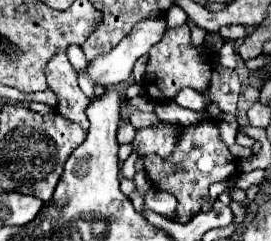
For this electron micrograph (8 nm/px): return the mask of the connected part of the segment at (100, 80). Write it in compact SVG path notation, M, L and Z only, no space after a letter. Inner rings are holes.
M158 17L158 19L140 21L140 23L132 29L132 33L130 33L122 43L118 43L110 53L104 53L104 55L92 59L92 63L88 63L86 69L78 71L78 83L80 83L80 89L84 91L84 95L92 99L96 87L110 87L110 85L118 85L118 83L122 83L122 81L128 81L128 77L132 75L134 63L136 63L142 55L146 55L154 43L160 41L160 37L164 35L164 31L166 31L164 19L160 19L160 17Z

